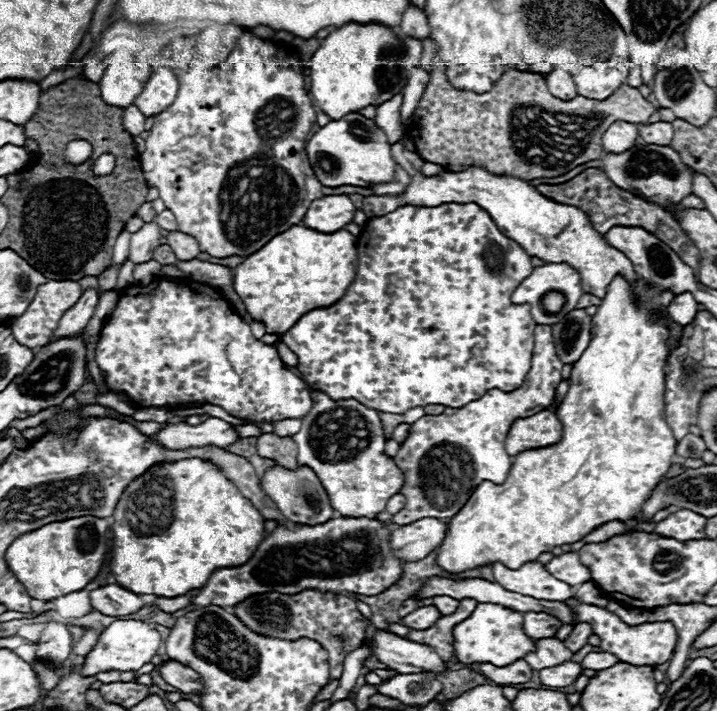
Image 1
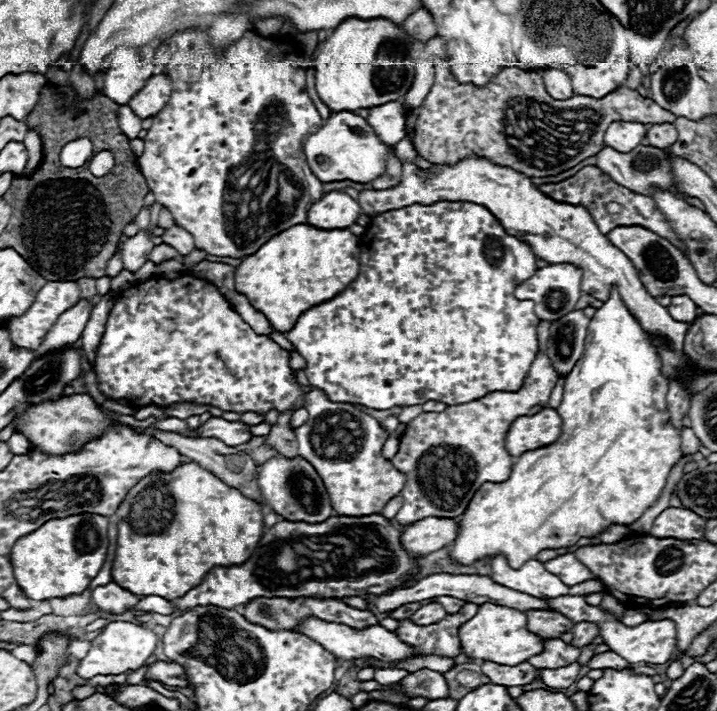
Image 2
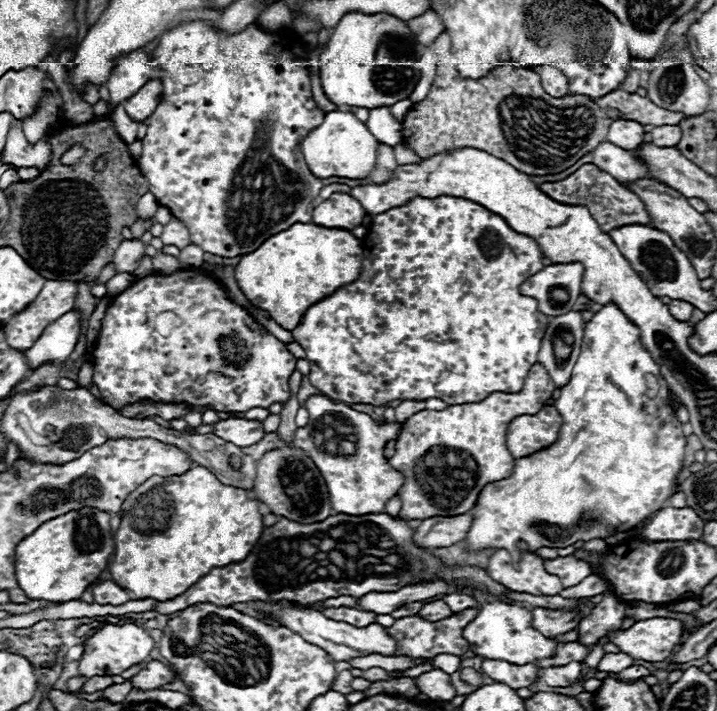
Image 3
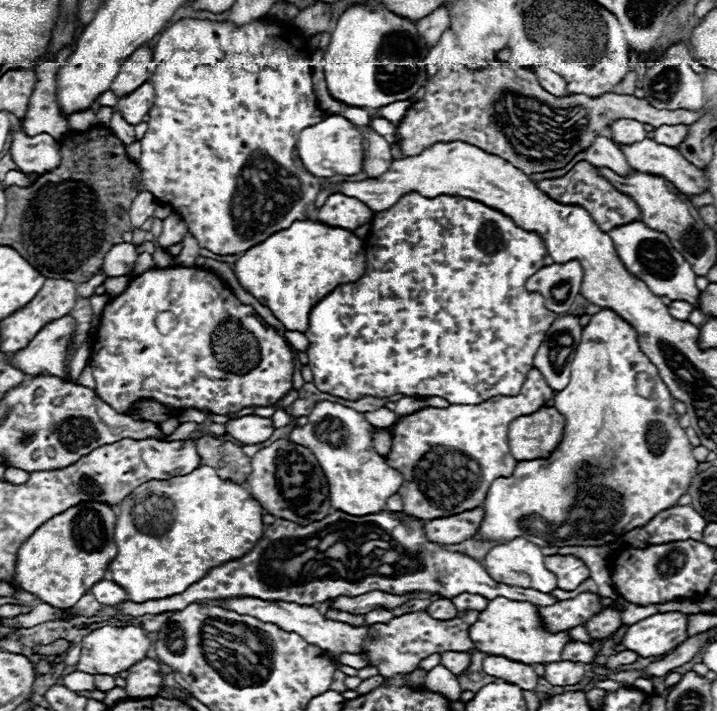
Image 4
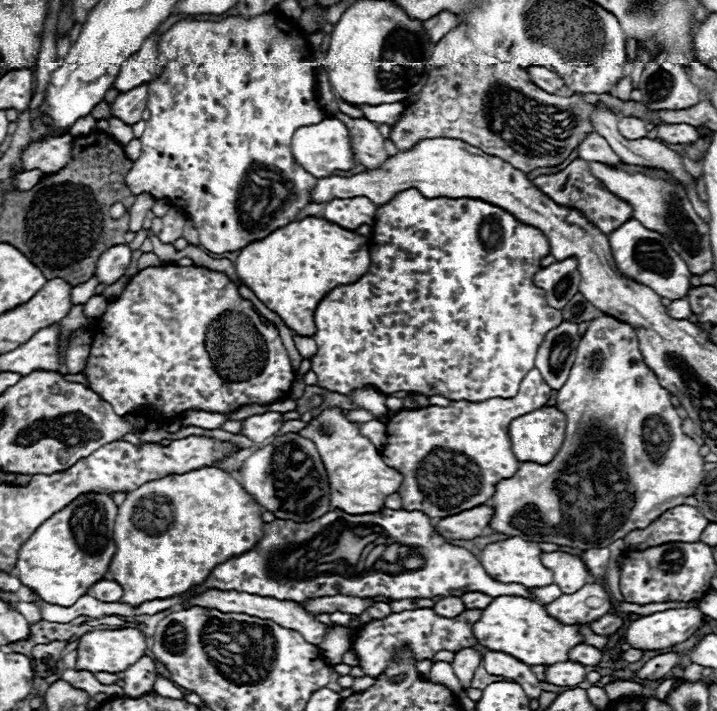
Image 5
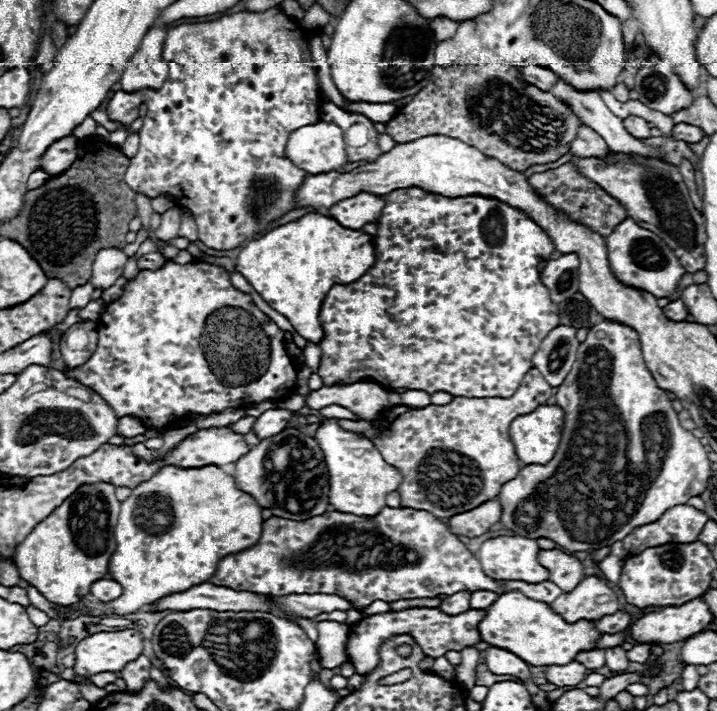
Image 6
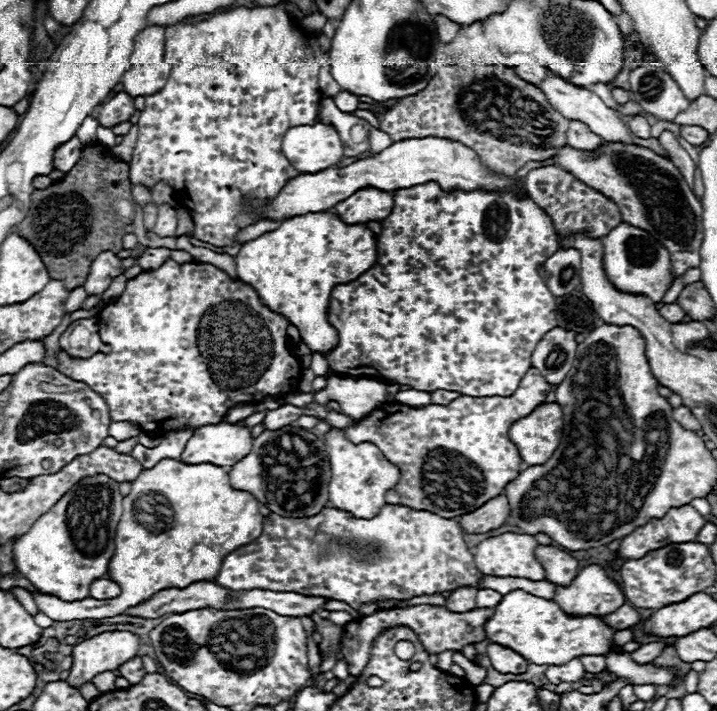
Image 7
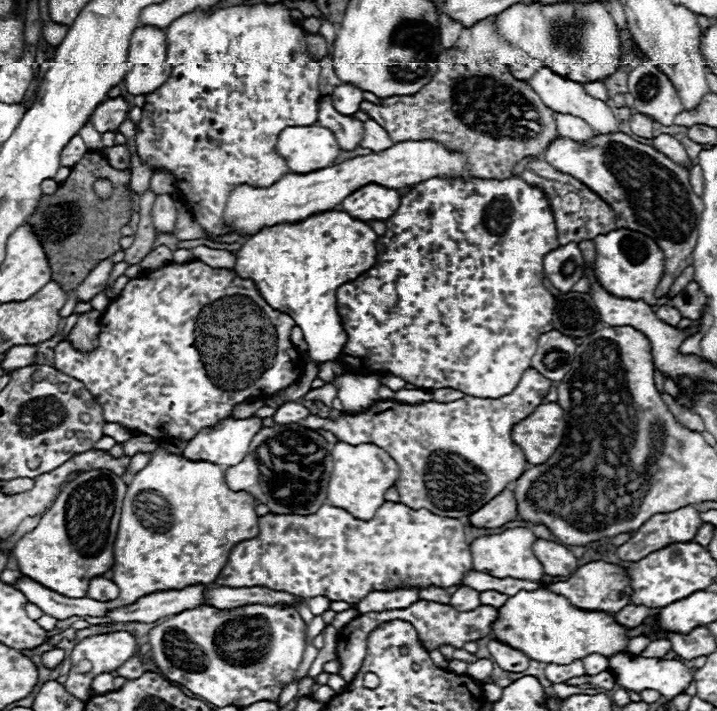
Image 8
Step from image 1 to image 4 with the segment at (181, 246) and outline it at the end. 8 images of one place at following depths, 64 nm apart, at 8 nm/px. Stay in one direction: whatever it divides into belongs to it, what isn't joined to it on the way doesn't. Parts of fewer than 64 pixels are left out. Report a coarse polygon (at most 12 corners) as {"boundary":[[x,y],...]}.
{"boundary":[[176,212],[164,218],[156,240],[168,248],[184,238],[186,228]]}

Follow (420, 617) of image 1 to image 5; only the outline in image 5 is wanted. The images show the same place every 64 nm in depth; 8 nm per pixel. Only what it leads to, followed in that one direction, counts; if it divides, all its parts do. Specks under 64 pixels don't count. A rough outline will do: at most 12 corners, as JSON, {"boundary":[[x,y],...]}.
{"boundary":[[446,596],[432,610],[440,616],[458,616],[466,608],[462,596]]}

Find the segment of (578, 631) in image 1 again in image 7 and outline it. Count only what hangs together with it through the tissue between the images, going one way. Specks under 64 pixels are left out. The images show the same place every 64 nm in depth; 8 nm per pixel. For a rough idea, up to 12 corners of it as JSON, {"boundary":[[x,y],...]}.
{"boundary":[[624,604],[606,616],[606,624],[618,630],[640,622],[640,612]]}

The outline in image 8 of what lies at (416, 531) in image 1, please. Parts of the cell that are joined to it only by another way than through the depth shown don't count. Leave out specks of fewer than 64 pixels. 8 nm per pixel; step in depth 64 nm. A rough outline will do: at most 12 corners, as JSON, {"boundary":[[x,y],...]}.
{"boundary":[[512,490],[470,516],[480,528],[500,528],[514,520],[518,502]]}

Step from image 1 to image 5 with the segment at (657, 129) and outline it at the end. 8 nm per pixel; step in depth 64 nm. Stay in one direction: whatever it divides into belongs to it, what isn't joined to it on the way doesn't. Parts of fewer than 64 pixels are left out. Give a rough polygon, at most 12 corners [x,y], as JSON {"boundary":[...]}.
{"boundary":[[690,124],[658,126],[658,138],[670,144],[696,142]]}

